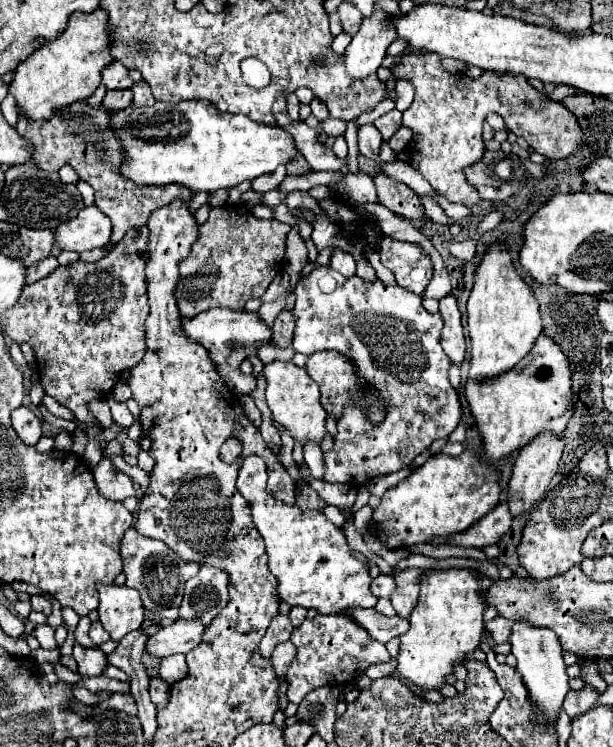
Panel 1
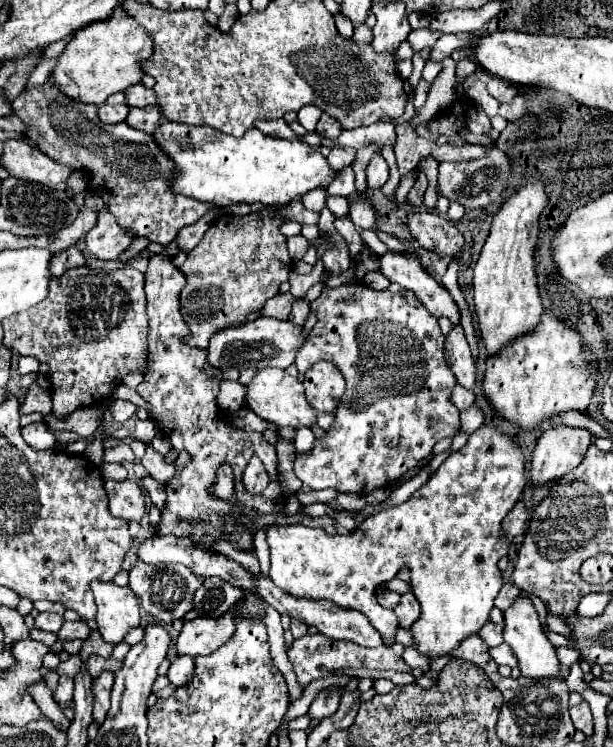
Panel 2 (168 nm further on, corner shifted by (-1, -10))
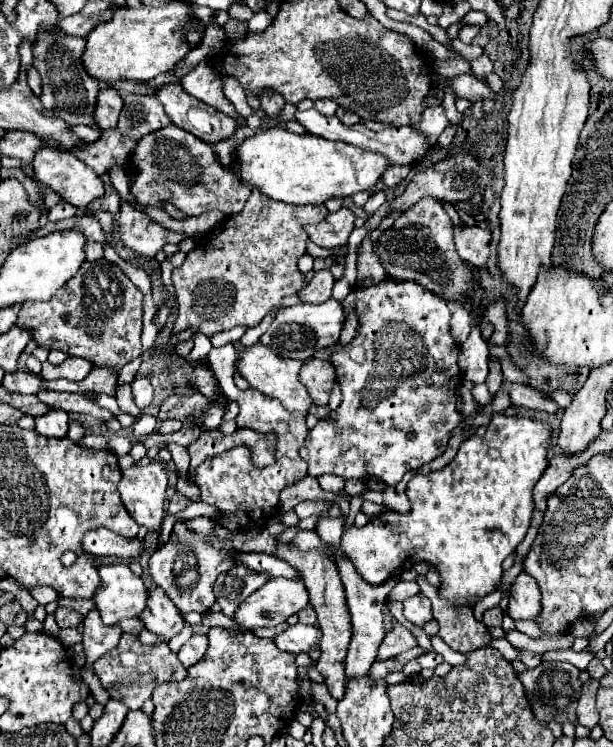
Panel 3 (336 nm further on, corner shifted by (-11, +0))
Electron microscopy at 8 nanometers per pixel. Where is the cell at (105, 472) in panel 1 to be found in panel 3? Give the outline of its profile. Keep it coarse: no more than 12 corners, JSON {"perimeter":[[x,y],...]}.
{"perimeter":[[161,462],[123,470],[121,502],[133,520],[159,530],[167,472]]}

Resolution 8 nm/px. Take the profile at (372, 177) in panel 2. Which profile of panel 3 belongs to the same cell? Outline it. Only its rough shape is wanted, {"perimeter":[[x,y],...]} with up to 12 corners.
{"perimeter":[[389,166],[383,184],[395,188],[407,178],[409,166]]}

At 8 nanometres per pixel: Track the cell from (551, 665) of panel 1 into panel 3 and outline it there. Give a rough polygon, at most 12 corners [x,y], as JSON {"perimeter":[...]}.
{"perimeter":[[521,572],[509,596],[507,614],[535,622],[541,614],[541,590]]}

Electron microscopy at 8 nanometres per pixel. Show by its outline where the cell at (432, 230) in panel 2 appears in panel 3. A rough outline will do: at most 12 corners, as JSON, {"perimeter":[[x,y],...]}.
{"perimeter":[[481,226],[453,228],[461,260],[485,266],[491,232]]}

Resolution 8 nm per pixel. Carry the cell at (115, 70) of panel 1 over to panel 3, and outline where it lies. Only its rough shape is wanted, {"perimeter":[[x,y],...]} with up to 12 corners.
{"perimeter":[[179,82],[161,86],[175,126],[207,144],[235,132],[233,118],[187,94]]}

